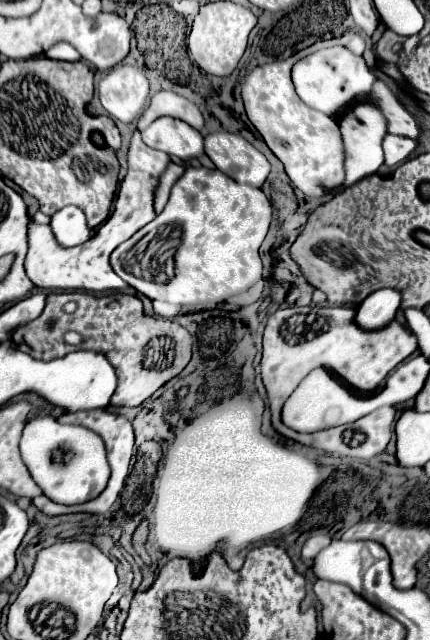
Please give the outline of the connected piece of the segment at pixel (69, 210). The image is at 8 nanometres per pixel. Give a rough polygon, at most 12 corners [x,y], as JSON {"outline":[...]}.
{"outline":[[68,205],[50,227],[58,243],[76,247],[94,235],[82,211]]}

